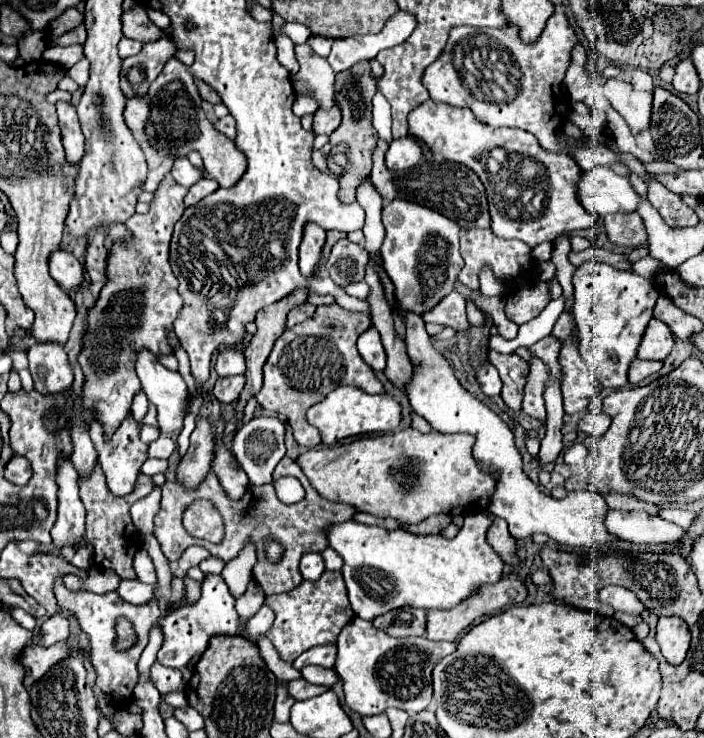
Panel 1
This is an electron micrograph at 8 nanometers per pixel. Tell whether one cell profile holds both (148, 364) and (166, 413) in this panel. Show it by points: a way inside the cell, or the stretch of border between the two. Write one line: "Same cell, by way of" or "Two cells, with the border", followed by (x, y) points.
Same cell, by way of (155, 389)

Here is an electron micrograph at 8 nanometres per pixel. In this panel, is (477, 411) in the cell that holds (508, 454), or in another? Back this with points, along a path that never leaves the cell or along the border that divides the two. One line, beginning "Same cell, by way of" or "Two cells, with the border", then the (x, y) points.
Same cell, by way of (490, 431)

